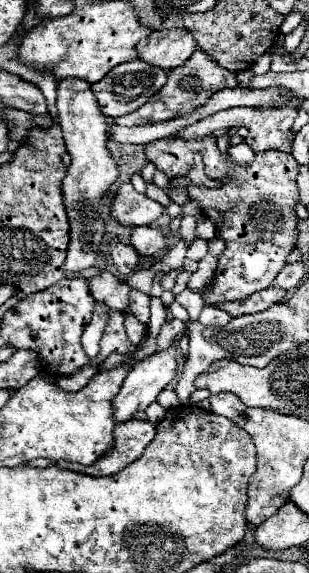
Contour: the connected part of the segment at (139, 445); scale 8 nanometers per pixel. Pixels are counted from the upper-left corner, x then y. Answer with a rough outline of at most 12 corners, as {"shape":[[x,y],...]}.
{"shape":[[121,422],[115,448],[93,466],[61,462],[87,476],[113,476],[135,462],[157,430],[151,422]]}

